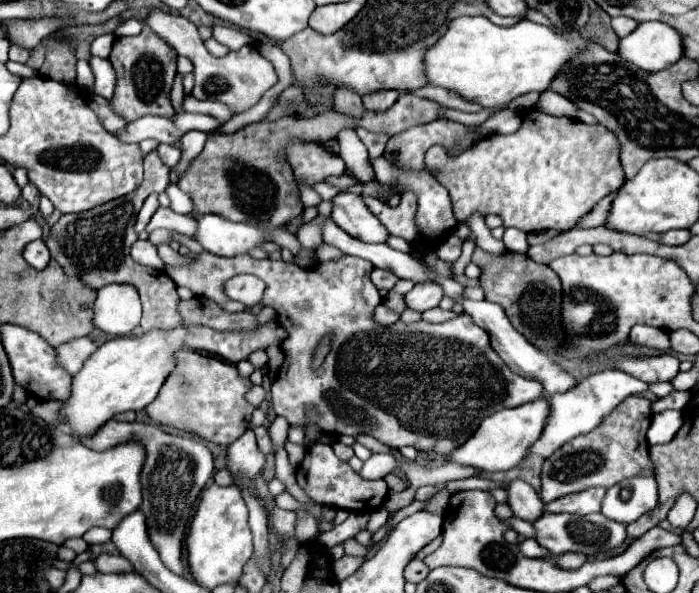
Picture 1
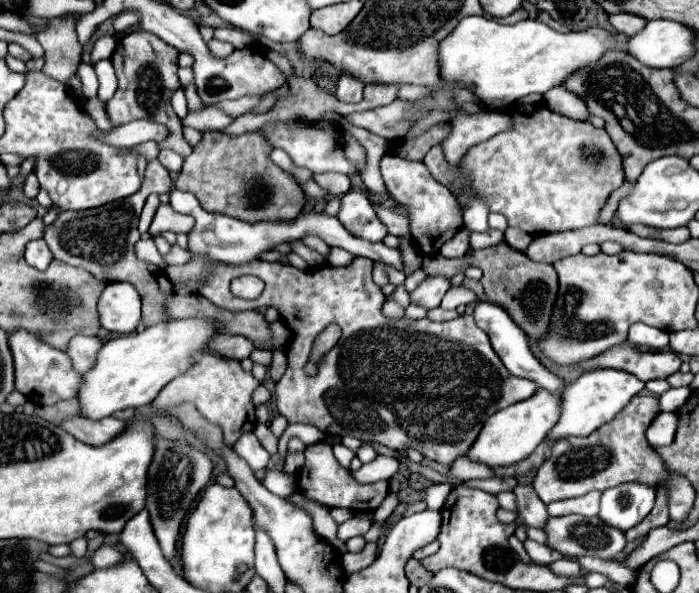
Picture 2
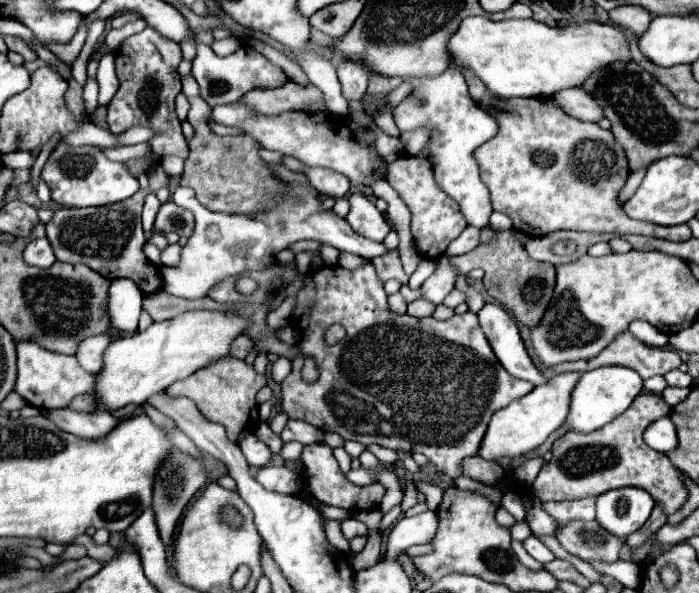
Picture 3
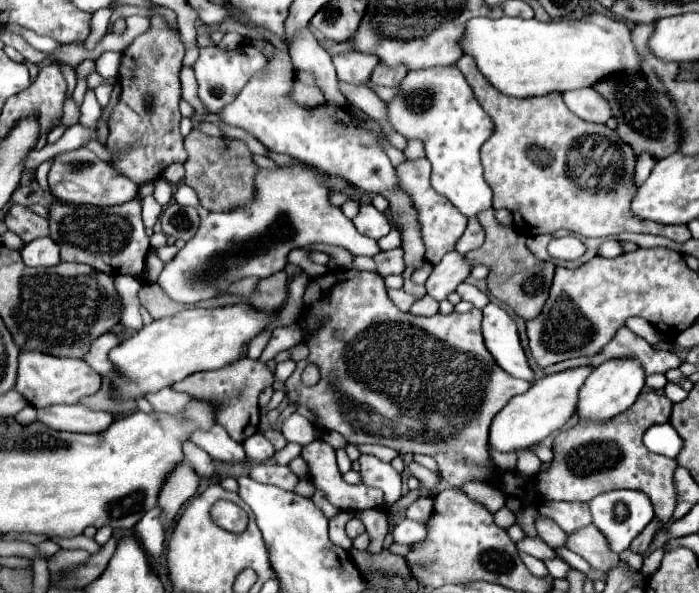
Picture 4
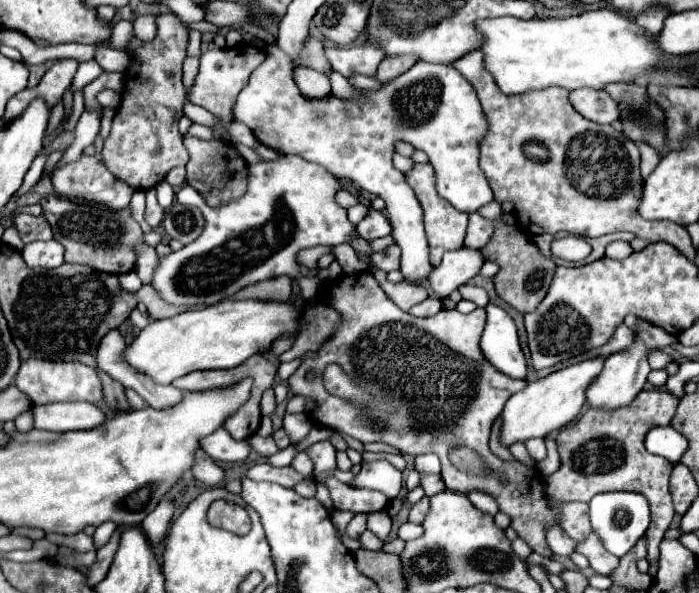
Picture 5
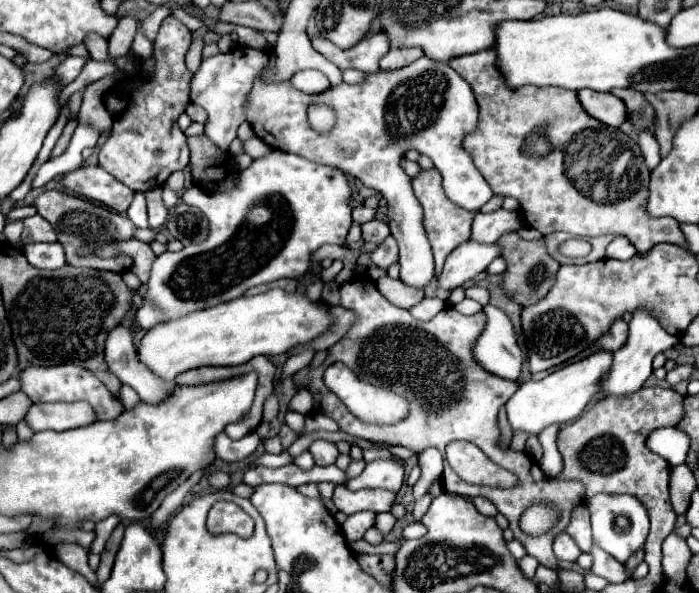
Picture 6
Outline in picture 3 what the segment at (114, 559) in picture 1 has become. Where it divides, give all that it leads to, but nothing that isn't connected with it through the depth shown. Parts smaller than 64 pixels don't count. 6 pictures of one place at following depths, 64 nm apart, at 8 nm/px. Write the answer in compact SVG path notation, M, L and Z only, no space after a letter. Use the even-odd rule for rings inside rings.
M82 534L76 542L78 542L78 544L84 544L84 546L86 546L86 550L88 550L88 556L90 556L90 558L94 558L94 560L98 560L98 562L102 562L102 564L110 562L110 560L118 554L118 550L116 550L116 548L112 548L110 544L96 546L96 544L92 542L92 538L90 538L90 536L86 536L86 534Z

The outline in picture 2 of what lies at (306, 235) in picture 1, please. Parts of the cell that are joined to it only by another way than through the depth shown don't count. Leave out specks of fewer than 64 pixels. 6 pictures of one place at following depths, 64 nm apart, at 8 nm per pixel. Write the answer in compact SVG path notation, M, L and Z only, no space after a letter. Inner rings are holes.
M308 234L306 238L302 238L302 242L308 246L308 248L312 248L312 250L316 250L316 252L320 252L322 256L328 256L328 246L320 240L320 238L316 238L316 236L312 236L312 234Z

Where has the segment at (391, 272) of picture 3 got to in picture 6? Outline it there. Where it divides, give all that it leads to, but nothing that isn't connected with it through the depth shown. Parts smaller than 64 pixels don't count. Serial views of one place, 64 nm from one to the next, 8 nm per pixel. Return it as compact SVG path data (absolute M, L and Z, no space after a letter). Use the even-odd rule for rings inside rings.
M388 236L370 256L372 256L372 262L378 268L388 270L392 264L398 262L398 246L396 246L396 240L392 236Z

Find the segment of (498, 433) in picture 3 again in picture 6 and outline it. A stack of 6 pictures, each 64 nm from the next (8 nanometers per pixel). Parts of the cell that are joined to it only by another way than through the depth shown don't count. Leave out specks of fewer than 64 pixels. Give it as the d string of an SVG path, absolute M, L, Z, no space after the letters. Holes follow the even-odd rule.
M600 350L580 362L568 364L552 374L548 374L544 380L540 382L524 382L518 392L506 402L506 414L508 414L508 422L512 426L514 432L522 430L526 434L534 434L538 436L544 428L552 426L552 424L566 424L576 420L582 410L586 408L586 404L596 396L600 382L604 380L604 376L608 374L612 364L612 352Z

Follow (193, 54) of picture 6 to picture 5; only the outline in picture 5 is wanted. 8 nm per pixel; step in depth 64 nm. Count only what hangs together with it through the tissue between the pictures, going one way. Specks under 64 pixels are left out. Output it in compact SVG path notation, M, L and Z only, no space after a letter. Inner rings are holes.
M186 58L184 60L184 78L182 78L186 92L190 92L196 74L198 74L198 58Z

